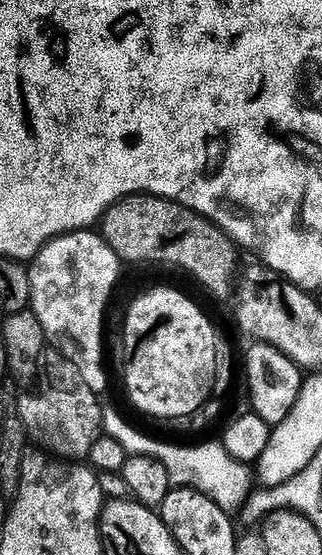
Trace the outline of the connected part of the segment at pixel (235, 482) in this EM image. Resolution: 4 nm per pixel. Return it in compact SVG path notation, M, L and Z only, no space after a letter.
M146 436L145 439L139 440L139 444L143 444L143 448L147 448L147 456L157 458L165 466L165 470L169 470L172 485L197 490L201 494L213 498L213 502L217 502L217 506L221 506L229 513L238 513L243 504L252 499L252 469L246 463L231 457L223 448L222 443L191 444L188 448L182 448L179 444L166 444L162 438L156 438L152 444L147 444Z

